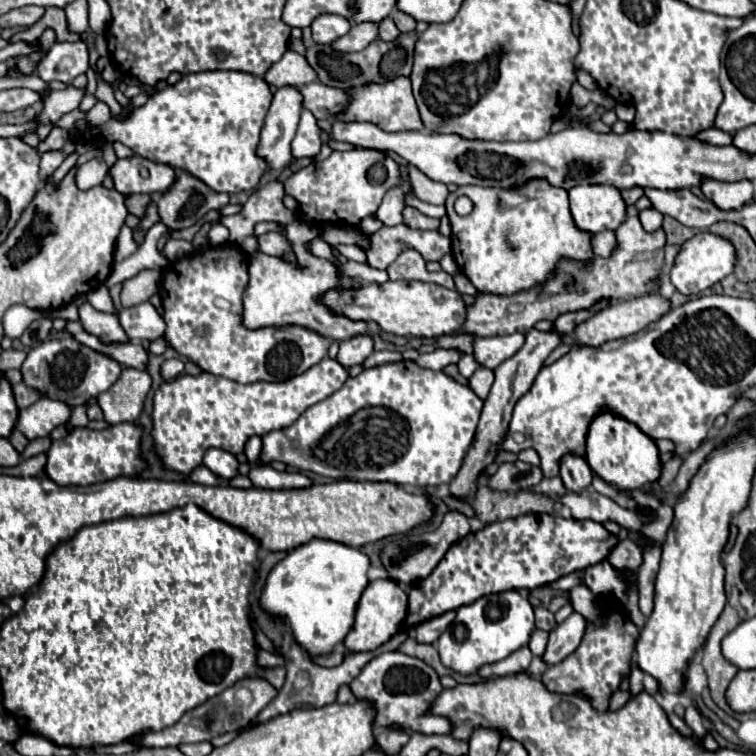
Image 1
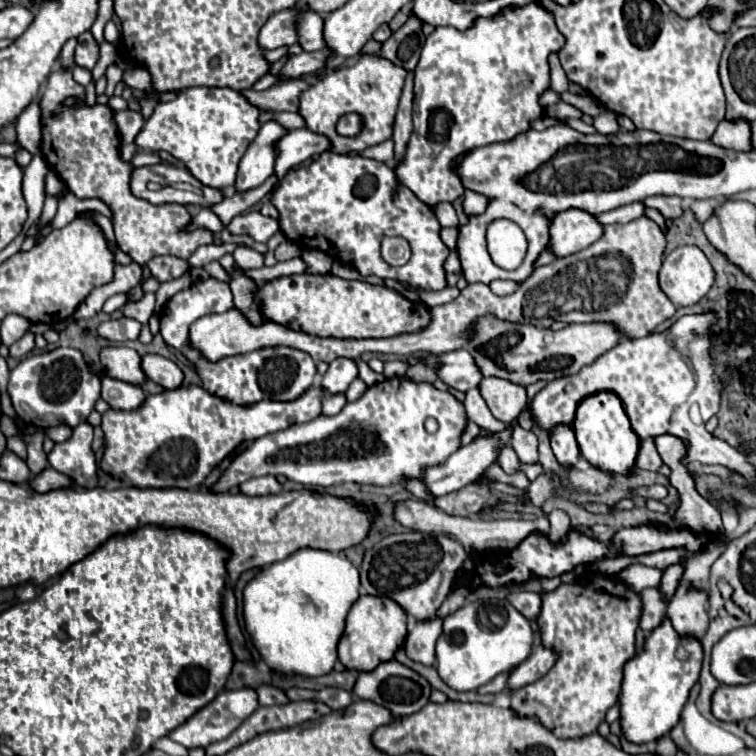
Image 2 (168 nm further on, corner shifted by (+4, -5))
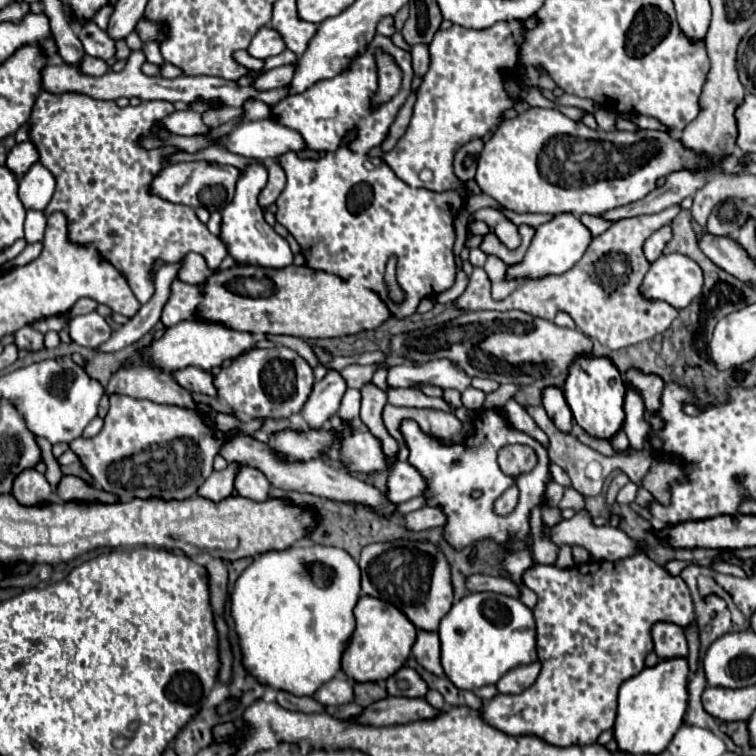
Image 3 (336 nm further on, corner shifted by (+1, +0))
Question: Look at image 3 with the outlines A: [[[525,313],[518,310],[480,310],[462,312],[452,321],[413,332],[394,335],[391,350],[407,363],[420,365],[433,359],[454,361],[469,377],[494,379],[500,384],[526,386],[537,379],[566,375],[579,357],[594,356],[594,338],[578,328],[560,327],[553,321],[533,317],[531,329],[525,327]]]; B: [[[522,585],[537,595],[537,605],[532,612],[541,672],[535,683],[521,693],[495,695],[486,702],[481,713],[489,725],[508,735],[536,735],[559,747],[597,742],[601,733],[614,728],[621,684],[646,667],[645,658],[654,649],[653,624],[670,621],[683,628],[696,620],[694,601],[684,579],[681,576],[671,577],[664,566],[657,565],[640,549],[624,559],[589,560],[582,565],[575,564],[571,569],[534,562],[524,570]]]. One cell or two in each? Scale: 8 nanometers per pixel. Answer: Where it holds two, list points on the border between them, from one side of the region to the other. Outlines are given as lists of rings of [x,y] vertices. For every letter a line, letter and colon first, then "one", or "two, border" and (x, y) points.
A: one
B: one

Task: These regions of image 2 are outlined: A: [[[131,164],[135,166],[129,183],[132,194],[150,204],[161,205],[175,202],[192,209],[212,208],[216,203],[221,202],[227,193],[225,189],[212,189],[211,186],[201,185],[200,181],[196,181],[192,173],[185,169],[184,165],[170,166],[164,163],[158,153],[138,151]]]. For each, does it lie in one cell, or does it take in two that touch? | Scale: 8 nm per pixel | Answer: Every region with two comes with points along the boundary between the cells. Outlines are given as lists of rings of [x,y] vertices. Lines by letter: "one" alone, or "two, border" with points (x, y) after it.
A: two, border (163, 163), (153, 163), (135, 168)

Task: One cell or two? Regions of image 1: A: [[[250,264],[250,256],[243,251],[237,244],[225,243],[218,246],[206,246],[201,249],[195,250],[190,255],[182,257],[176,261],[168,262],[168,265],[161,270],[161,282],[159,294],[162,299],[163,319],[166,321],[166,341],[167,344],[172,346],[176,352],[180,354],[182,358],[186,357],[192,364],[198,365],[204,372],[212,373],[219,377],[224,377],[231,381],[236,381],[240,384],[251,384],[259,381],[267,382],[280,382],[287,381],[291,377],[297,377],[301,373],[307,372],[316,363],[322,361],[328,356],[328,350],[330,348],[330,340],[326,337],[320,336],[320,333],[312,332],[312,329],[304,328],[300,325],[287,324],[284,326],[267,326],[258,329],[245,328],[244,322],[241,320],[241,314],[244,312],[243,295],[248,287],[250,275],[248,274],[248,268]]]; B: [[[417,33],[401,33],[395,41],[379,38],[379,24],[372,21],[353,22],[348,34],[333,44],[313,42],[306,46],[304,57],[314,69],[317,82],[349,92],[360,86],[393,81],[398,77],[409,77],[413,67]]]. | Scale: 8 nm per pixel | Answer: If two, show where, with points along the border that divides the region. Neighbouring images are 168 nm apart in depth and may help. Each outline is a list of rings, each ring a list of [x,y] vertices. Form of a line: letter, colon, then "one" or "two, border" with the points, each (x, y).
A: one
B: two, border (379, 38), (376, 38), (362, 49), (347, 53), (335, 51), (330, 46), (331, 44)

